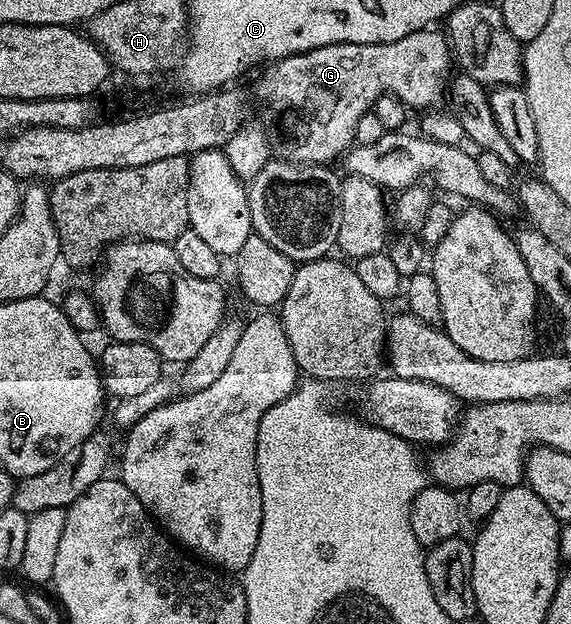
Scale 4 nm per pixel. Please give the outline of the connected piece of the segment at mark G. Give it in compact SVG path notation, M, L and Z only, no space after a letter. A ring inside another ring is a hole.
M429 28L410 32L410 36L386 44L330 44L314 48L289 58L278 58L265 70L268 71L256 86L256 98L264 102L270 117L277 118L283 157L290 162L328 166L352 149L356 140L354 128L361 116L371 111L378 96L393 94L413 111L428 112L439 107L436 105L445 101L449 89L454 55L447 37L436 28Z

